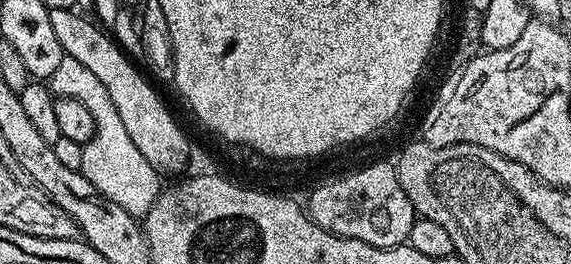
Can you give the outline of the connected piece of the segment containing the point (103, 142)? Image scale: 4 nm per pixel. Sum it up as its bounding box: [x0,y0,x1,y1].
[48,55,160,218]

